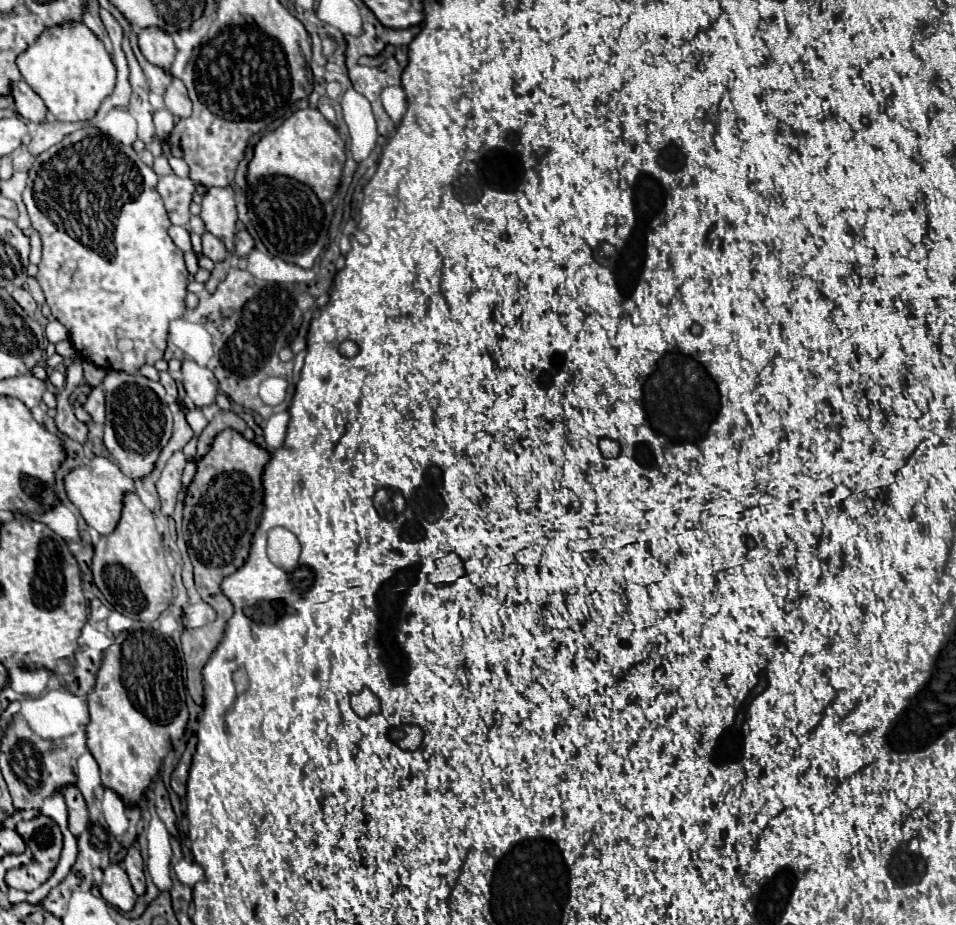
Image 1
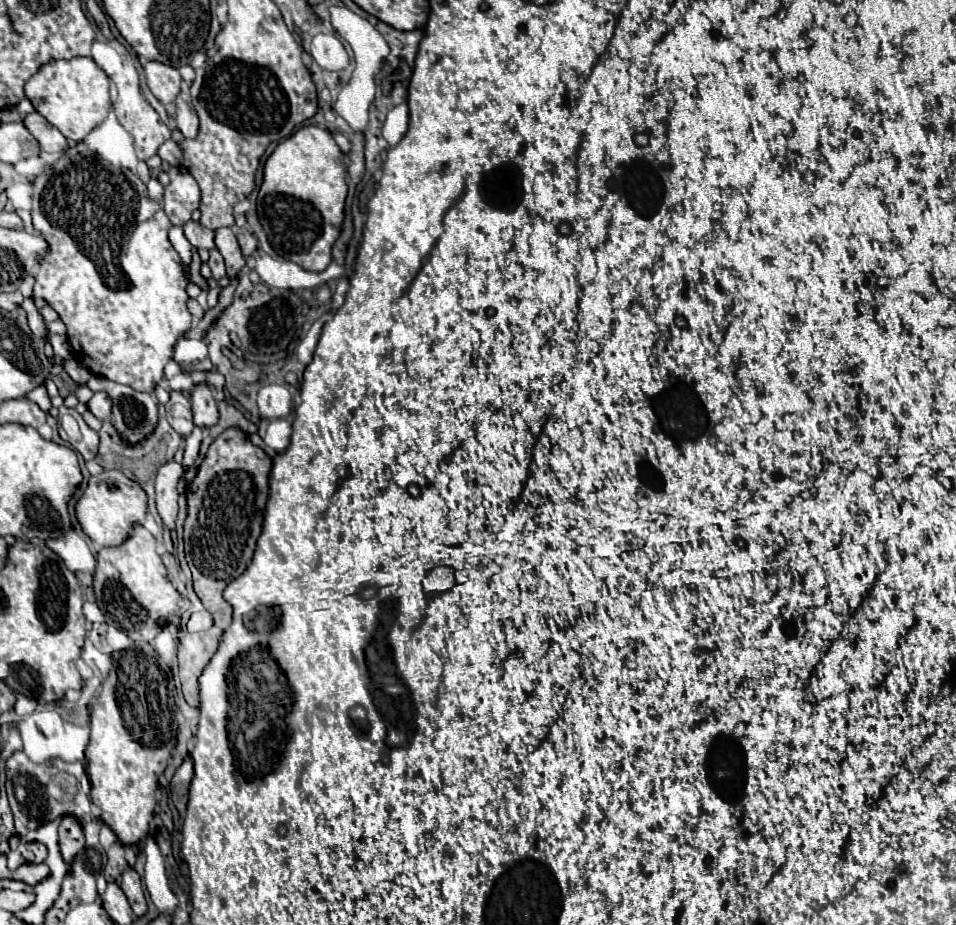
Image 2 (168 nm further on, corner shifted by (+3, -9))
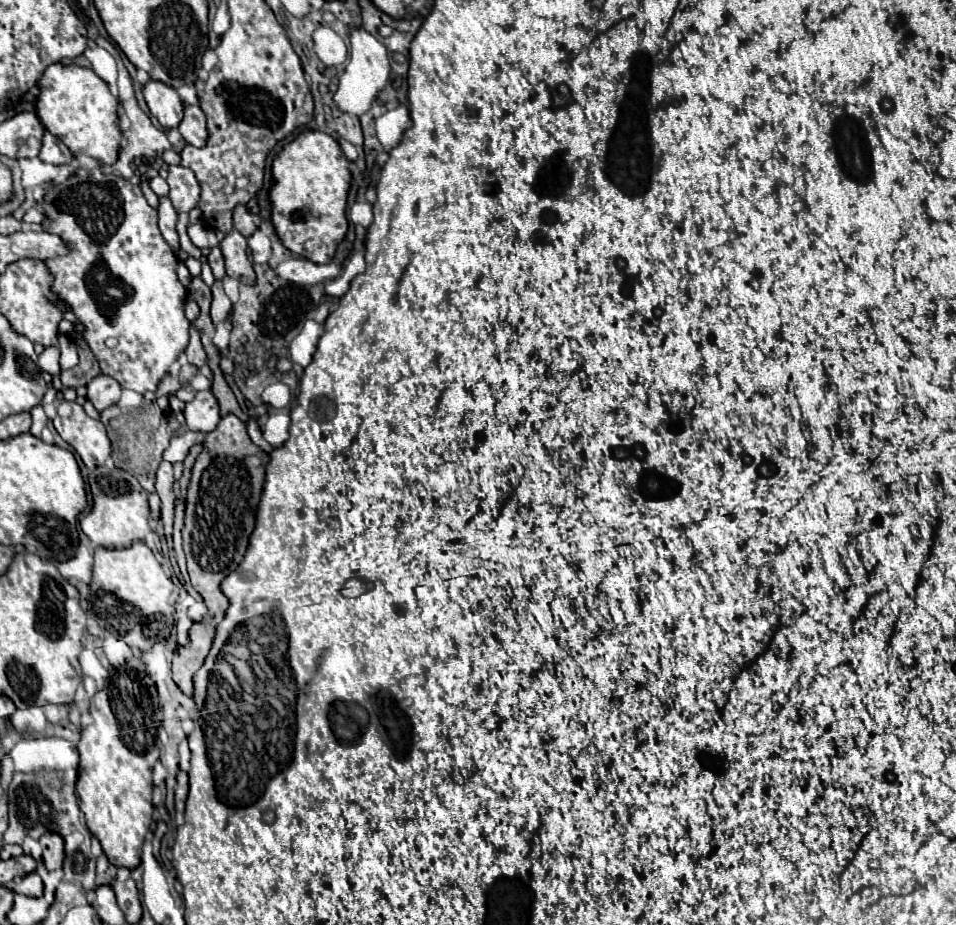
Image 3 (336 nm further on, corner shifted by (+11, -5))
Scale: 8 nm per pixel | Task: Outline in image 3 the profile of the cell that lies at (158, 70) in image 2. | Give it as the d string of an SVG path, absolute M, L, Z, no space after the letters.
M149 81L143 87L143 95L151 115L157 117L157 121L165 129L175 129L181 123L183 103L175 89L169 89L169 85L161 85L161 81Z

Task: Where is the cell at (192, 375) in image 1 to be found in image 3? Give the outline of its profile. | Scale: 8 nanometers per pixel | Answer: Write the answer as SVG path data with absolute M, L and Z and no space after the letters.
M197 391L195 399L185 407L185 421L191 431L211 433L219 423L219 403L211 391Z

